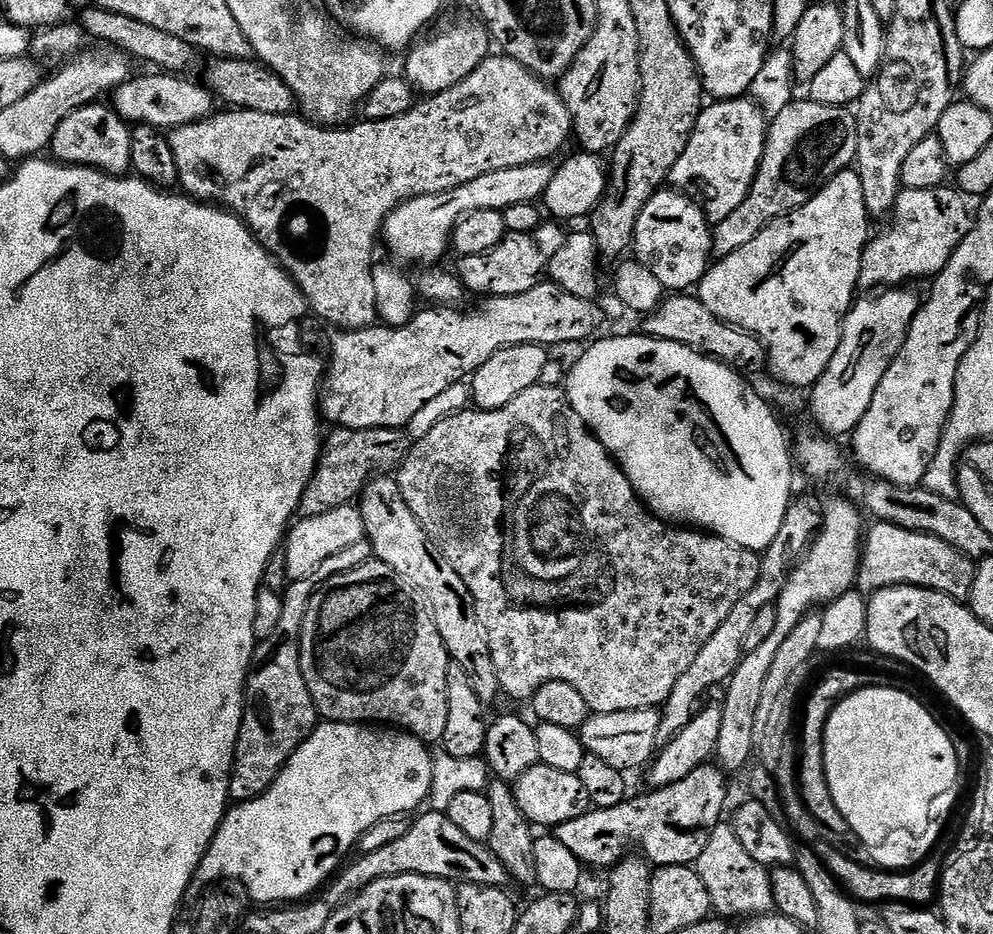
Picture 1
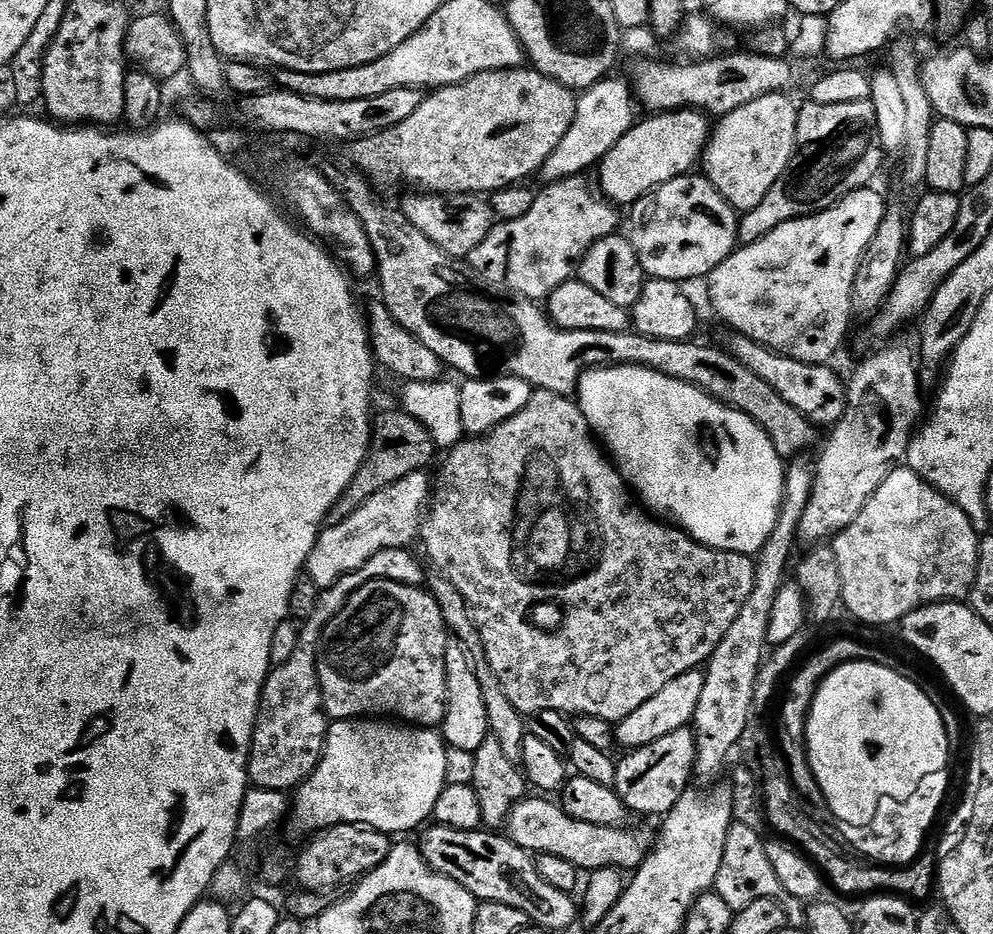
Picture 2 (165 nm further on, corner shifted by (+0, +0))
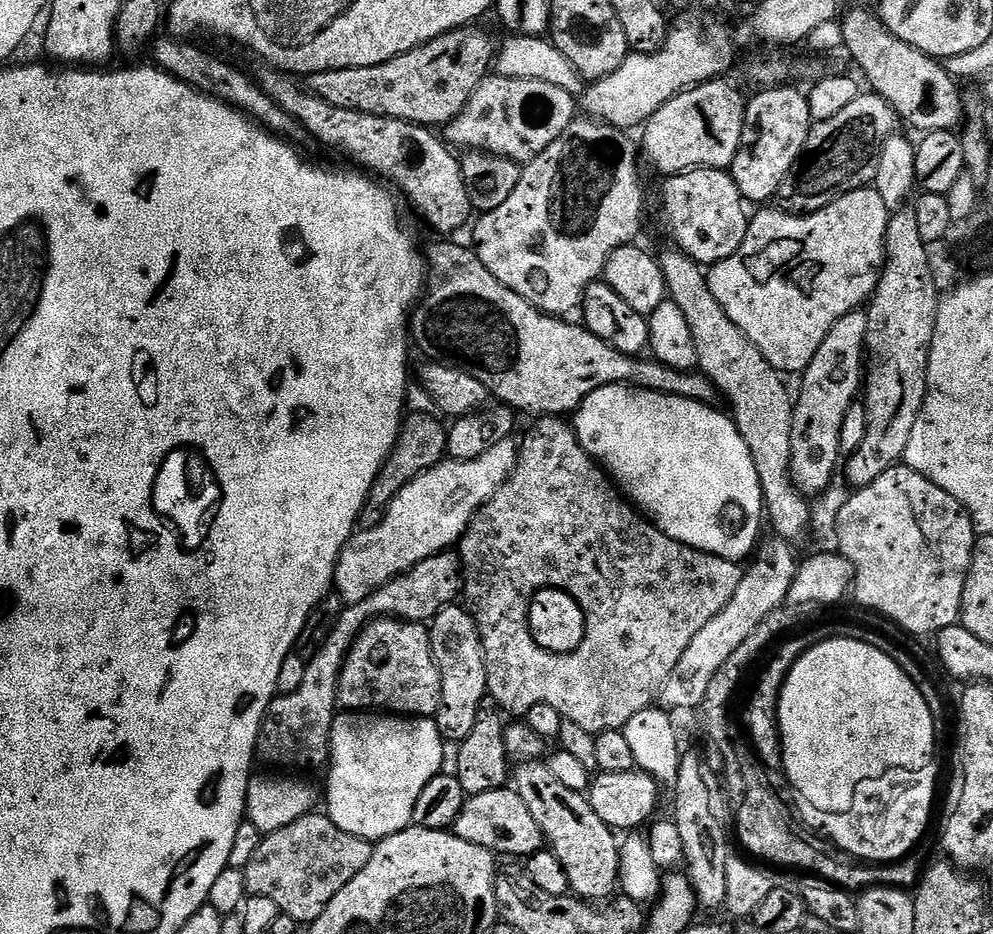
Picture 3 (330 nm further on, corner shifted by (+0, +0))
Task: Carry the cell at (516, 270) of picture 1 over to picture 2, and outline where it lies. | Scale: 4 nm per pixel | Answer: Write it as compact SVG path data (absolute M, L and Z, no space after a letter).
M587 175L570 176L565 180L554 180L545 183L544 189L537 191L533 206L520 218L501 220L493 223L490 234L482 238L478 246L466 257L466 263L481 281L489 280L492 284L505 284L509 293L524 296L537 302L547 301L548 296L562 282L573 279L580 258L594 242L613 235L616 228L616 212L612 201L605 200L603 195L588 181Z

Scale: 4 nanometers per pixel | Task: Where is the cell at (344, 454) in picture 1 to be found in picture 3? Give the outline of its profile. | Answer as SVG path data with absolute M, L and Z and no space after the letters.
M412 412L403 421L396 449L393 450L392 457L384 464L384 469L378 474L368 495L368 501L364 503L359 522L361 529L378 526L378 522L384 520L390 502L394 502L394 498L402 488L414 478L421 476L427 468L433 468L435 464L448 456L448 428L443 422L445 423L439 415L432 412Z

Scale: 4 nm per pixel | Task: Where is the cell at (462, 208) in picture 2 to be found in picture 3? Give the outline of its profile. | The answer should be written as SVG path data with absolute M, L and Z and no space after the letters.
M260 66L260 69L254 72L254 79L260 89L266 94L270 94L270 98L274 98L274 102L283 112L293 116L304 127L304 131L309 137L317 136L322 143L329 144L330 147L337 148L340 152L345 152L356 163L353 165L363 166L369 173L379 177L381 181L387 182L389 185L391 185L390 183L397 184L404 191L405 198L416 207L417 214L434 231L456 232L459 228L466 227L465 229L467 229L469 227L474 216L474 209L463 178L461 157L441 137L440 141L432 133L435 131L431 127L411 124L398 118L371 116L354 110L342 110L342 106L330 106L330 102L322 102L322 98L318 98L313 92L308 91L295 75L271 66Z

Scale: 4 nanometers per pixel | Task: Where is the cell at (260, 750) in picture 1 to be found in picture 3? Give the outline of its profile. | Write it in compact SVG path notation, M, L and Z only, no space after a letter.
M447 551L426 558L426 562L418 562L418 566L370 594L370 598L347 605L325 644L307 661L302 686L298 686L294 694L277 695L268 707L264 725L260 727L259 755L265 756L276 767L273 769L289 768L292 774L304 774L300 772L308 772L311 768L323 769L330 760L332 727L338 715L336 695L340 671L360 631L377 618L409 620L412 624L431 622L443 608L457 603L461 596L462 565L451 551Z

